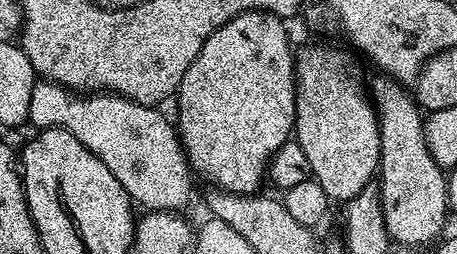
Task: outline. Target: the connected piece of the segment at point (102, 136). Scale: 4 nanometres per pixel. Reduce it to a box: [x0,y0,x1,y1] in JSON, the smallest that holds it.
[28,80,185,177]

